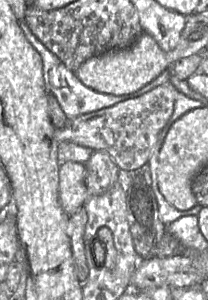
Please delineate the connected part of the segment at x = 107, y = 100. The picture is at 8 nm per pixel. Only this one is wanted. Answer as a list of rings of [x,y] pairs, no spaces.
[[[21,20],[19,22],[20,29],[22,30],[27,41],[32,45],[32,47],[39,53],[42,64],[43,64],[43,80],[45,83],[45,88],[48,93],[55,96],[57,99],[62,111],[66,115],[68,120],[72,120],[81,115],[98,111],[107,107],[111,107],[120,102],[139,97],[153,88],[162,85],[163,83],[170,80],[171,69],[164,70],[157,78],[153,81],[142,87],[141,89],[126,95],[112,95],[105,94],[98,91],[95,91],[87,86],[85,86],[79,78],[75,75],[73,71],[68,69],[63,62],[51,51],[49,51],[42,42],[31,32],[27,24]]]

